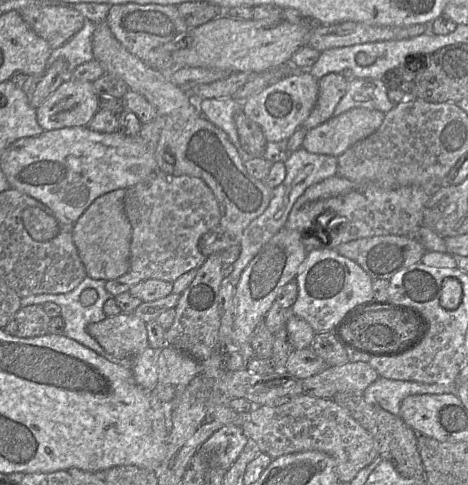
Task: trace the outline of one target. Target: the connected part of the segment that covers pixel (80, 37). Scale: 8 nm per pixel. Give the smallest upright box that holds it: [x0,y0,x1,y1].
[46,18,96,74]

